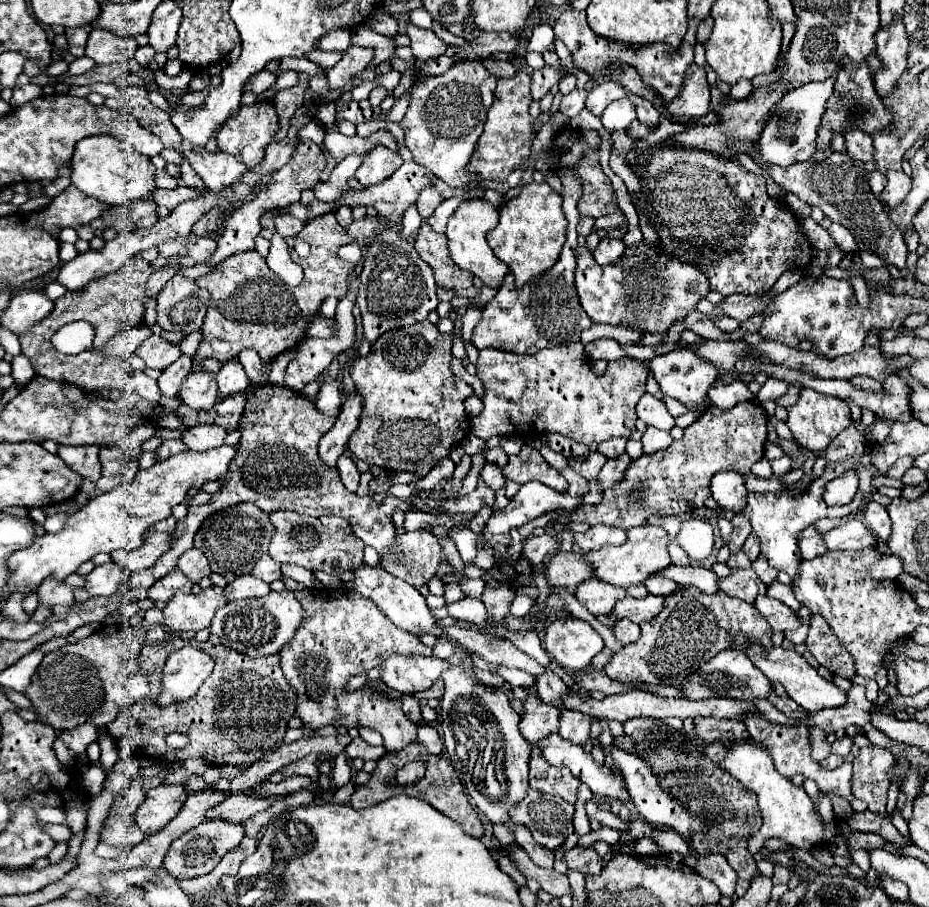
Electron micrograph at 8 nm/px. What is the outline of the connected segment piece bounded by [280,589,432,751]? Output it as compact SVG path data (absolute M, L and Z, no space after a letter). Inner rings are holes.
M328 589L328 591L310 591L306 595L296 593L296 597L300 599L300 603L306 611L304 627L300 627L300 631L296 631L292 643L288 643L288 647L284 647L284 651L280 651L280 657L282 657L282 671L288 679L288 683L296 689L296 699L298 699L296 713L304 721L304 731L322 729L326 725L346 727L346 729L370 727L384 737L386 751L398 751L398 749L406 747L408 743L416 741L416 723L412 723L404 715L400 699L388 699L386 695L370 693L368 687L362 687L358 691L348 693L346 683L356 673L362 673L362 671L376 667L380 663L380 659L386 659L392 653L432 655L432 647L424 645L416 635L398 629L390 619L386 619L386 615L382 615L382 611L370 599L364 599L356 591Z

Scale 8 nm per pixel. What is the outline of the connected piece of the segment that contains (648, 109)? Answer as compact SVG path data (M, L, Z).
M636 99L636 113L638 113L638 121L648 123L648 125L658 125L660 113L654 109L654 105L648 99Z

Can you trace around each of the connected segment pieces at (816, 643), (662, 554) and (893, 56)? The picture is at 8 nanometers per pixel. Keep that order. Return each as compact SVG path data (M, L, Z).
M810 613L810 633L806 637L806 647L816 657L816 661L832 675L848 679L854 677L852 655L844 647L840 647L838 639L832 635L832 629L818 613Z
M654 525L634 527L632 531L628 531L628 539L624 545L618 545L618 547L606 545L600 551L590 551L588 561L596 567L598 577L606 583L614 583L618 587L630 587L636 583L644 583L652 573L672 563L668 555L668 535L662 527L654 527Z
M892 19L892 23L876 31L876 51L884 63L884 69L874 75L874 87L880 93L880 97L888 95L888 91L896 87L896 79L906 67L908 43L910 41L902 19Z

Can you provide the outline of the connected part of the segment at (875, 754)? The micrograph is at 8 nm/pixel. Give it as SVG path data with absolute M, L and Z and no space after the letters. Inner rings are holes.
M866 747L854 759L852 795L868 803L868 811L886 815L886 793L890 787L888 773L896 765L896 757L882 747Z

